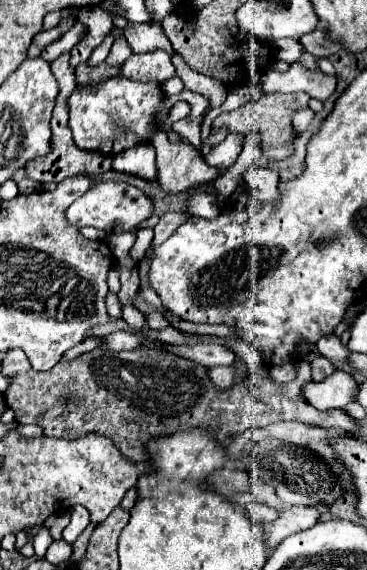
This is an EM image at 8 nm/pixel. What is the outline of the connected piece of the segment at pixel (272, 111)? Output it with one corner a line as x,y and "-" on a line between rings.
294,92
294,94
264,94
260,100
248,102
244,106
240,106
234,112
226,112
220,114
214,120
214,126
228,126
230,132
238,132
238,134
246,134
248,130
256,128
262,136
262,154
268,160
286,160
292,154
292,140
296,138
296,132
292,130
292,114
296,110
308,108
308,100
310,96
306,92

